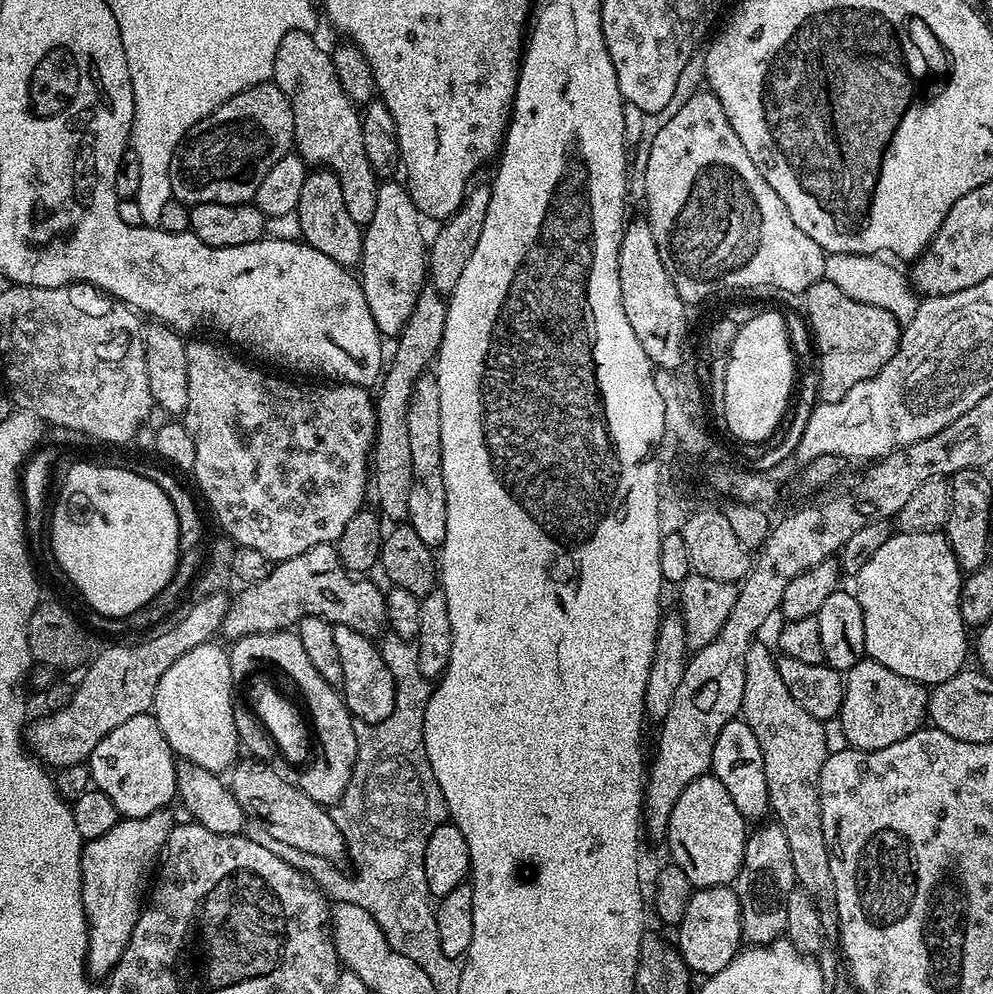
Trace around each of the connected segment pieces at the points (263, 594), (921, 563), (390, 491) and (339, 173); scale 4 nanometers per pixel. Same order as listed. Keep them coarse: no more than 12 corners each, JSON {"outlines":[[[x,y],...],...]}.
{"outlines":[[[332,544],[279,561],[231,597],[228,642],[317,616],[379,637],[382,588]],[[897,531],[854,577],[867,659],[925,686],[965,671],[962,569]],[[421,292],[374,396],[370,484],[407,521],[410,394],[437,359],[448,305]],[[312,32],[284,35],[272,80],[292,104],[295,151],[335,172],[367,226],[378,177],[361,113]]]}

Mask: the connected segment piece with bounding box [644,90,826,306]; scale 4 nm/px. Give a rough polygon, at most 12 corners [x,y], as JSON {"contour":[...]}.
{"contour":[[711,90],[660,129],[646,219],[685,305],[803,294],[794,226]]}

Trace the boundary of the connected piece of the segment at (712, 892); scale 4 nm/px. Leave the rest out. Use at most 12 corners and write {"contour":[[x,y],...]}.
{"contour":[[693,891],[678,951],[700,978],[742,948],[735,891]]}

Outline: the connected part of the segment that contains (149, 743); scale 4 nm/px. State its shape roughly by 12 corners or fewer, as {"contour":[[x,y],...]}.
{"contour":[[155,715],[126,718],[86,763],[121,817],[177,799]]}

